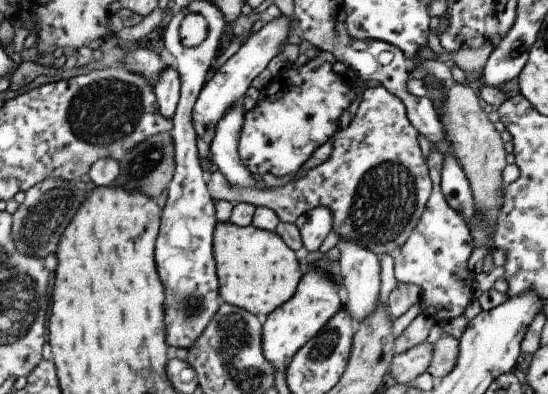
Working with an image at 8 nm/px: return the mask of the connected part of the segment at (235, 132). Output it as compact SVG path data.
M235 103L225 111L225 115L217 121L213 140L209 143L209 159L212 167L233 189L251 189L255 181L237 154L239 129L243 123L244 108L242 103Z

